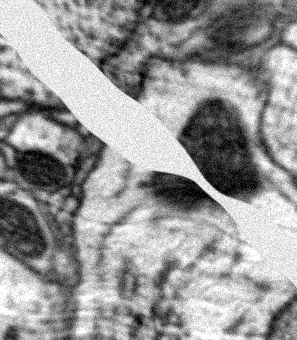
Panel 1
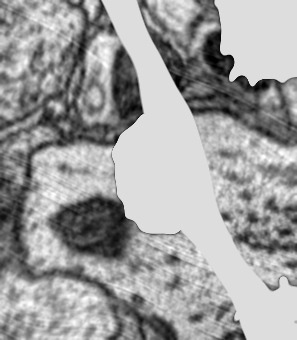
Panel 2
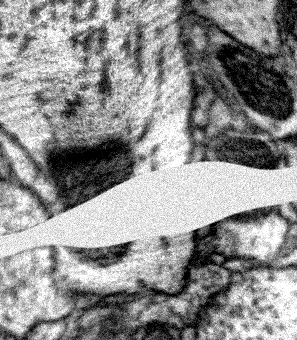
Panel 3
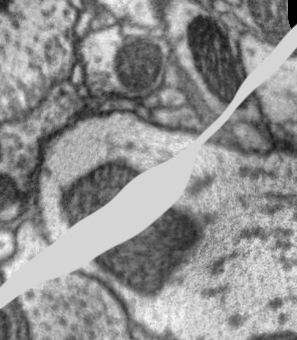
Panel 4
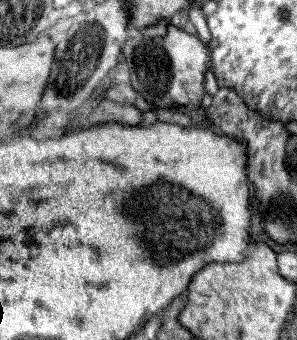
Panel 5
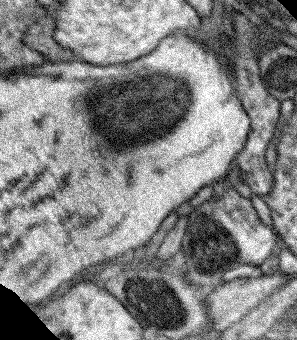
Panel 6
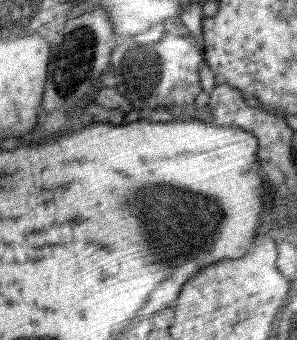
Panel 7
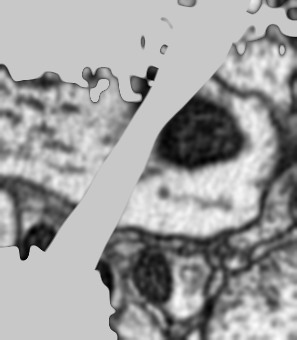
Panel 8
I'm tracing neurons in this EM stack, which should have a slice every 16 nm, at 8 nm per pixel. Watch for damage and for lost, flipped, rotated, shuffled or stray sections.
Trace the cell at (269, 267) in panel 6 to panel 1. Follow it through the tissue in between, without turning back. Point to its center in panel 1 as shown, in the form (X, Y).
(2, 128)

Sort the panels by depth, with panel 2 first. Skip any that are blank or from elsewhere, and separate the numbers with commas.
2, 8, 6, 7, 3, 1, 5, 4

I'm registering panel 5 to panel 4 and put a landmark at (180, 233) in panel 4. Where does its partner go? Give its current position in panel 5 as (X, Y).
(137, 205)

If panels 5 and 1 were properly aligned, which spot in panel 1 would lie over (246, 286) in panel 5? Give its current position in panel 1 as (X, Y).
(292, 103)

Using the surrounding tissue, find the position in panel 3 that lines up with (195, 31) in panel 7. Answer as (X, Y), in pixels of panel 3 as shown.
(290, 257)

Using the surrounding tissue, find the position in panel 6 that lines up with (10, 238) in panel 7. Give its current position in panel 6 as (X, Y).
(12, 215)

